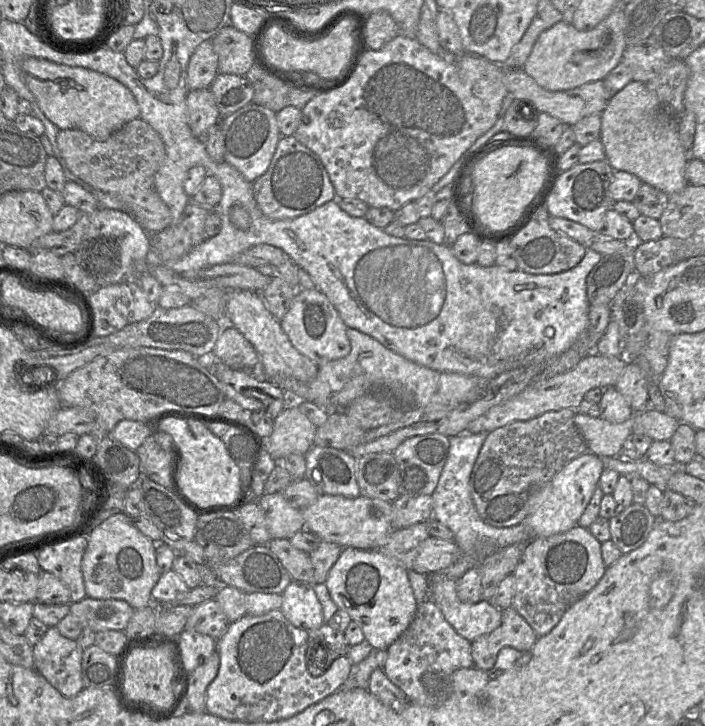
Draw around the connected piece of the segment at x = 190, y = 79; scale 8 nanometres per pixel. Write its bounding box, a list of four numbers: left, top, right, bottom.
[186,40,218,90]

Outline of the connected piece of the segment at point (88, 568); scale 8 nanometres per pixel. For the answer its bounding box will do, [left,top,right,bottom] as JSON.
[82,512,161,609]

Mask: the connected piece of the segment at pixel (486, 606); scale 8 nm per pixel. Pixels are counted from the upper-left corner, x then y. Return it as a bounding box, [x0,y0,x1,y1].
[428,574,502,642]

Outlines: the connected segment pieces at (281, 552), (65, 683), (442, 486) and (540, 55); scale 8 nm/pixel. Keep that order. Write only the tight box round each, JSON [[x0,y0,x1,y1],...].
[[267,538,315,585],[33,626,83,697],[431,433,532,568],[522,2,626,91]]

